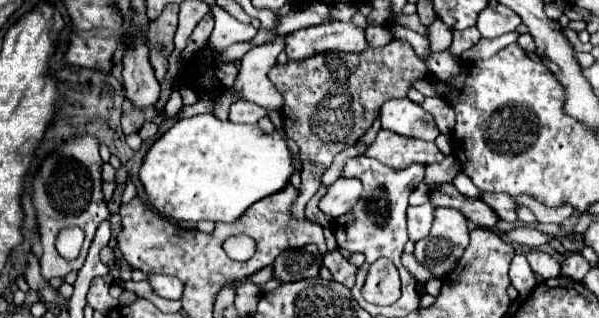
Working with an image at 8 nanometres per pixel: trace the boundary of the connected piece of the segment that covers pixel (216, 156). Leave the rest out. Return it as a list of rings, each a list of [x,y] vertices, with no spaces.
[[[197,114],[175,122],[149,148],[139,178],[145,186],[147,198],[153,204],[153,208],[173,222],[181,222],[181,220],[235,222],[251,204],[283,190],[289,184],[293,172],[297,170],[293,158],[295,154],[287,146],[287,136],[279,128],[267,134],[259,126],[233,124],[229,120],[221,122],[213,114]]]

